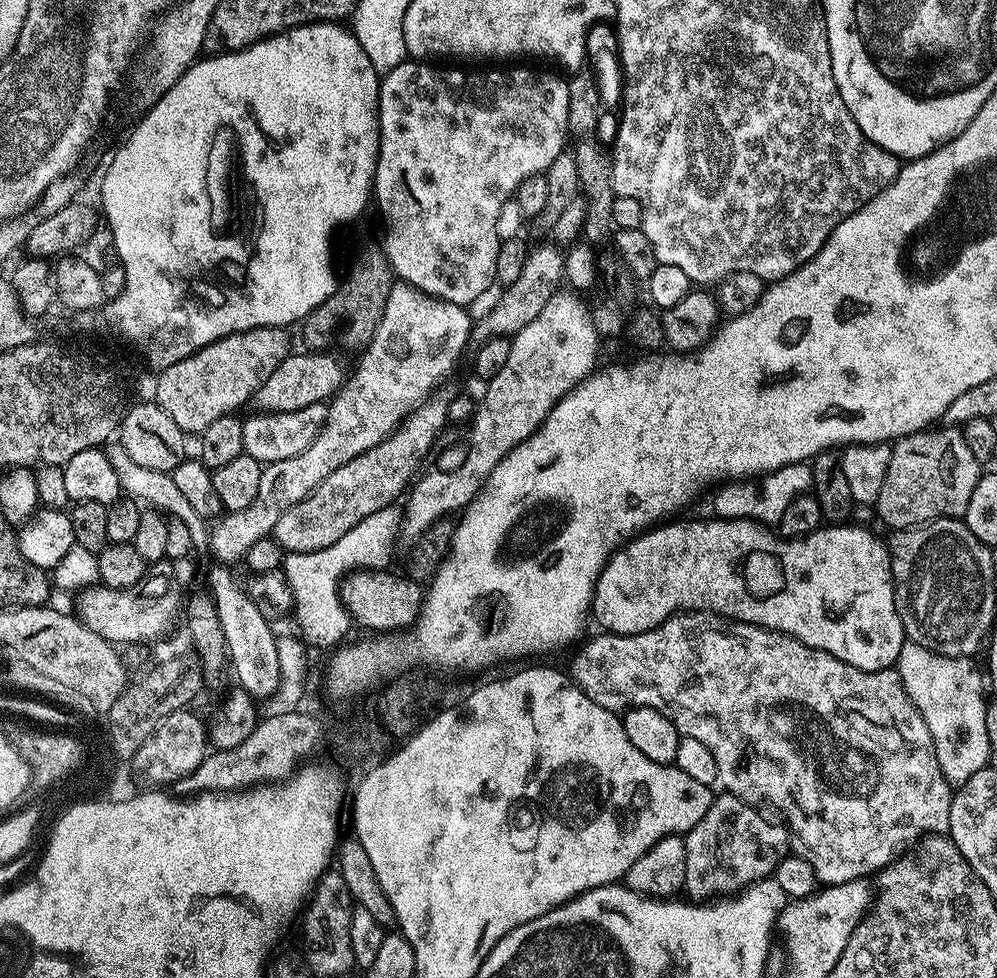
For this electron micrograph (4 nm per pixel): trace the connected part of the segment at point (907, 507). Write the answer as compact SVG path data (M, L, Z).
M938 426L933 430L901 436L892 444L890 466L886 466L886 479L882 482L882 494L878 494L874 511L892 530L917 528L919 524L929 524L932 520L959 520L969 515L974 486L978 486L981 475L981 461L970 454L970 446L966 446L966 438L959 427Z

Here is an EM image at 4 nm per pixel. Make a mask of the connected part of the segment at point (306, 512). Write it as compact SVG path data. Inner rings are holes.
M433 395L426 400L400 424L396 431L391 432L382 443L370 450L366 450L360 456L355 456L353 460L346 462L342 466L338 466L338 470L334 470L334 474L327 476L305 500L290 506L290 510L286 510L284 515L284 528L276 528L275 539L277 540L284 536L283 547L288 552L322 550L324 547L330 547L334 542L338 542L344 534L349 534L350 530L357 526L358 522L362 522L370 514L382 510L383 507L395 505L399 501L399 496L401 495L401 499L405 495L406 489L413 483L414 477L417 475L417 473L415 474L416 467L427 458L428 451L433 451L436 448L438 434L443 432L448 424L449 397L440 395Z

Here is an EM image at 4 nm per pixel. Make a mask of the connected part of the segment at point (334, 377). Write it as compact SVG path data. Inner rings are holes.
M303 350L297 354L290 354L262 382L262 386L256 391L254 397L255 407L267 412L293 412L302 410L306 406L324 404L331 401L332 397L343 388L346 381L346 372L340 365L340 360L336 356L331 356L328 350Z

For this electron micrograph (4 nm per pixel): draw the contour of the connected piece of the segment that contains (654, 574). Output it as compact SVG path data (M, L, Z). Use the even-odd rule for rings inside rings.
M711 518L712 520L704 520L701 524L664 524L661 528L654 528L658 526L649 527L647 530L641 531L631 537L623 546L616 548L614 552L609 556L608 560L604 563L604 568L600 571L600 576L596 579L596 588L592 592L592 606L590 609L591 619L597 620L601 624L605 633L614 636L633 636L634 634L642 634L646 630L651 628L657 628L662 622L666 622L668 617L677 615L685 610L691 610L694 612L717 612L720 616L727 616L729 620L741 620L747 624L756 624L759 628L771 628L774 632L785 632L788 636L793 636L798 642L802 642L806 646L811 648L817 648L818 650L826 650L830 654L834 654L834 658L838 658L842 662L846 662L850 666L854 666L858 670L866 670L867 672L877 672L883 668L893 667L898 658L898 654L902 650L902 646L906 642L904 635L904 627L900 621L900 615L896 609L896 599L894 598L894 586L892 585L892 556L888 553L888 545L883 539L879 540L874 533L868 528L851 528L850 525L844 524L848 522L840 522L837 528L827 528L827 526L821 526L814 532L808 533L803 538L781 538L775 531L769 530L765 525L755 520L726 520L723 518Z

